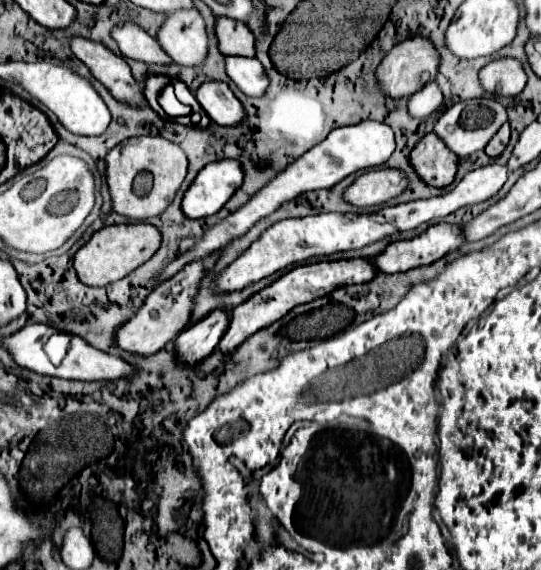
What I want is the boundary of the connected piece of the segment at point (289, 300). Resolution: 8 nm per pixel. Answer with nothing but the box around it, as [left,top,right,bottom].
[218,259,376,353]

